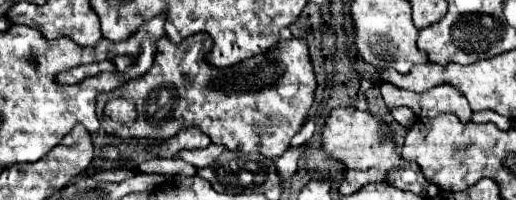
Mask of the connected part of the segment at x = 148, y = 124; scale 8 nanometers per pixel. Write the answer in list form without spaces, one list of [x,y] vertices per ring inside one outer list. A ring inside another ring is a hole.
[[[195,33],[195,35],[191,35],[191,37],[187,37],[187,39],[183,39],[179,45],[173,45],[167,37],[161,37],[159,41],[157,41],[157,55],[155,55],[155,61],[153,61],[153,65],[159,69],[159,75],[161,77],[165,77],[165,83],[163,81],[159,81],[159,79],[153,79],[155,83],[153,83],[153,89],[147,89],[147,95],[143,95],[143,99],[139,99],[137,97],[137,93],[135,93],[135,89],[133,89],[133,93],[129,93],[129,91],[125,91],[125,89],[117,89],[117,91],[113,91],[113,93],[107,93],[107,95],[101,95],[99,97],[99,119],[101,119],[101,129],[107,133],[107,135],[115,135],[115,137],[121,137],[121,139],[159,139],[159,141],[165,141],[165,139],[169,139],[169,137],[173,137],[173,135],[177,135],[179,131],[183,131],[185,127],[199,127],[201,129],[201,133],[205,133],[209,139],[211,139],[211,143],[215,143],[215,145],[223,145],[223,147],[227,147],[229,151],[245,151],[245,153],[259,153],[259,155],[265,155],[267,159],[271,159],[271,157],[279,157],[279,155],[283,155],[285,151],[287,151],[287,147],[289,147],[289,141],[291,141],[291,137],[301,129],[301,125],[305,123],[305,119],[307,119],[307,113],[309,113],[309,109],[311,109],[311,105],[313,105],[313,91],[315,91],[315,87],[317,87],[317,83],[315,83],[315,73],[313,73],[313,67],[311,67],[311,61],[309,61],[309,51],[307,51],[307,45],[305,45],[305,41],[299,41],[299,39],[291,39],[291,41],[281,41],[273,51],[269,51],[267,55],[257,55],[257,57],[251,57],[251,59],[247,59],[247,61],[243,61],[243,63],[239,63],[239,65],[233,65],[233,67],[225,67],[225,69],[215,69],[215,67],[211,67],[207,61],[205,61],[205,55],[207,55],[207,51],[211,49],[211,37],[207,35],[207,33]],[[125,91],[125,97],[129,99],[129,101],[133,101],[135,103],[135,107],[137,107],[137,119],[135,119],[135,123],[133,125],[129,125],[129,127],[125,127],[125,125],[115,125],[113,121],[109,121],[107,117],[103,117],[103,113],[101,113],[101,109],[103,109],[103,103],[107,101],[107,99],[111,99],[111,97],[119,97],[119,93],[123,93]]]

